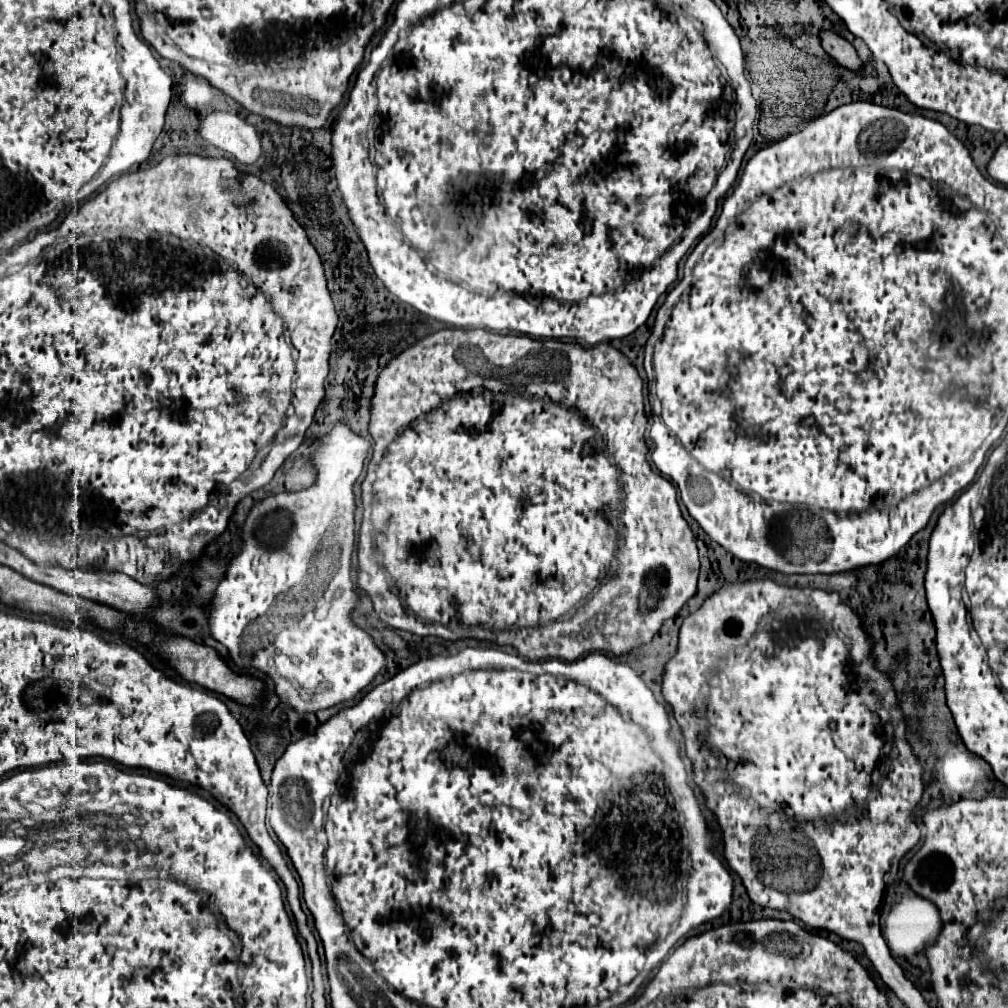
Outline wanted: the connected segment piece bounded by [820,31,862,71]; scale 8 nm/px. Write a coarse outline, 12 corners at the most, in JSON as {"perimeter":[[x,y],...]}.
{"perimeter":[[822,31],[820,43],[842,67],[862,67],[854,47],[834,31]]}

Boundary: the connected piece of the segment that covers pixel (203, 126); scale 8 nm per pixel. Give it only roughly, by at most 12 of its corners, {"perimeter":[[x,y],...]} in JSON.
{"perimeter":[[212,111],[198,133],[244,167],[260,159],[260,137],[240,115]]}

